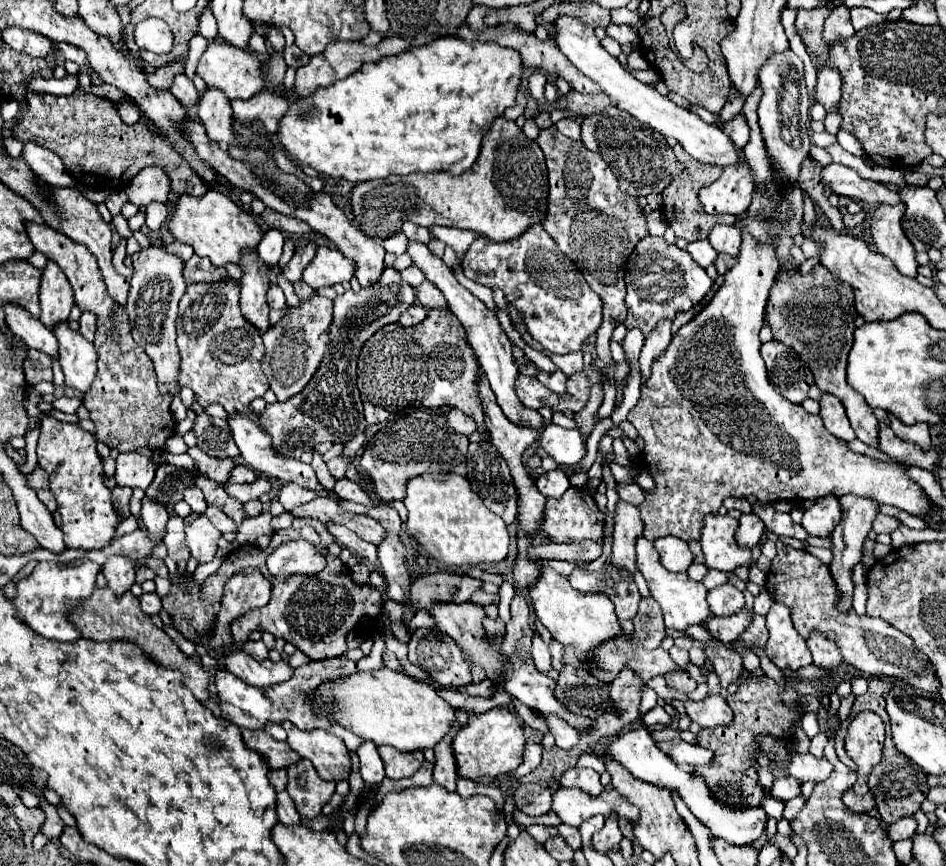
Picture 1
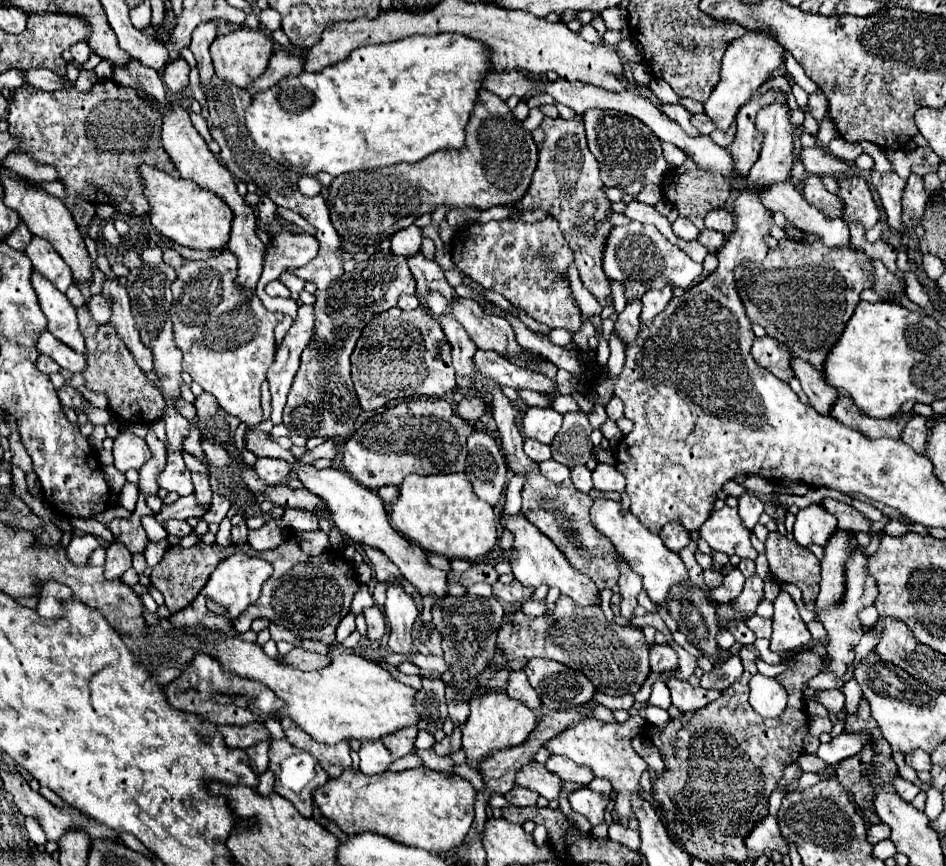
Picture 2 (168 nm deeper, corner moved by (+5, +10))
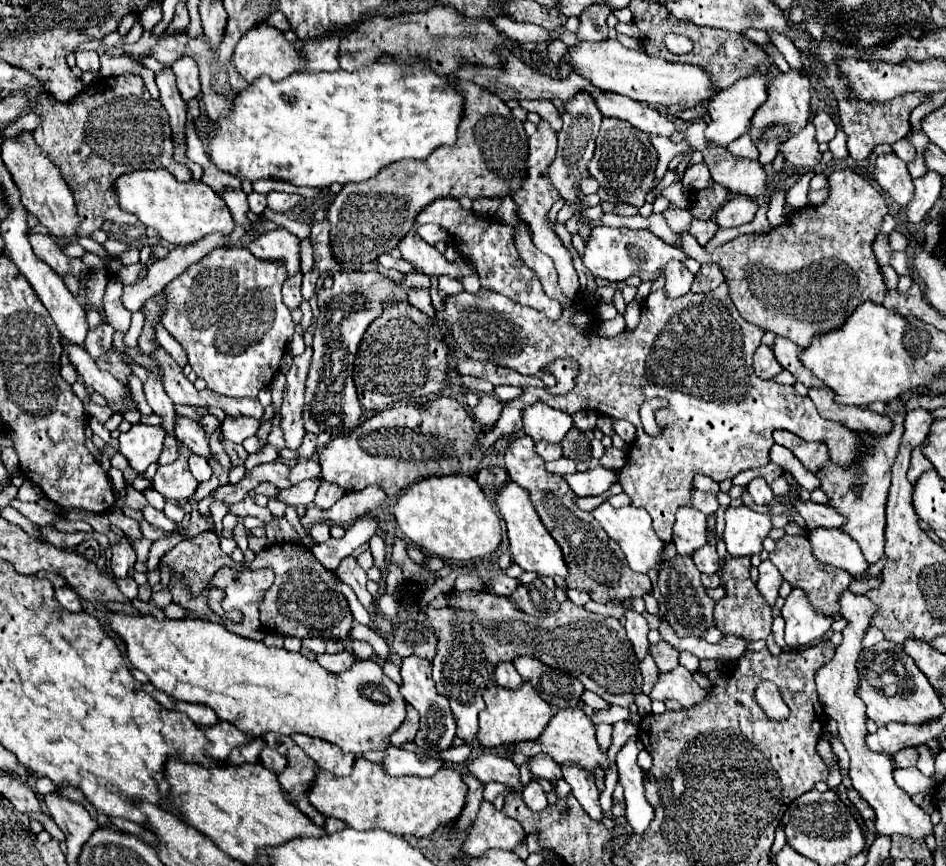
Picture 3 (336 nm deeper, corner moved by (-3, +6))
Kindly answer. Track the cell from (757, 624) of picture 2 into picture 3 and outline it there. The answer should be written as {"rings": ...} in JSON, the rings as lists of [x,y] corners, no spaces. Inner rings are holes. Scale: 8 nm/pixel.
{"rings":[[[778,616],[774,618],[774,624],[772,624],[772,634],[774,634],[774,640],[778,646],[786,648],[786,642],[784,642],[784,618]]]}

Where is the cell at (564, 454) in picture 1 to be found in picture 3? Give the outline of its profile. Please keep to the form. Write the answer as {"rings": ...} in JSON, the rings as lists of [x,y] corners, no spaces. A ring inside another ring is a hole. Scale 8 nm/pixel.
{"rings":[[[538,402],[524,410],[524,432],[534,440],[546,440],[548,444],[556,444],[564,438],[564,434],[572,428],[572,416],[560,412],[556,408],[548,408],[546,404]]]}

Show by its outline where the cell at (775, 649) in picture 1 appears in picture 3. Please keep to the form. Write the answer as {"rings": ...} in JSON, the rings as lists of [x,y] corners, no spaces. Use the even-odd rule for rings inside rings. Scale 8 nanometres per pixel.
{"rings":[[[794,588],[786,598],[782,616],[786,620],[786,644],[792,650],[820,642],[832,624],[830,616],[820,616],[814,612],[812,604],[800,588]]]}

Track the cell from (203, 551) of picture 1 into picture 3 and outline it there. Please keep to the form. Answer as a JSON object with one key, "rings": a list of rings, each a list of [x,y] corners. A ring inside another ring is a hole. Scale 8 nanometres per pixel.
{"rings":[[[148,506],[148,508],[144,508],[142,510],[142,514],[144,514],[144,518],[152,524],[152,526],[156,526],[156,528],[160,528],[160,530],[164,530],[164,532],[176,532],[178,530],[178,524],[174,522],[174,520],[170,520],[164,512],[158,512],[158,510],[154,510],[152,506]]]}

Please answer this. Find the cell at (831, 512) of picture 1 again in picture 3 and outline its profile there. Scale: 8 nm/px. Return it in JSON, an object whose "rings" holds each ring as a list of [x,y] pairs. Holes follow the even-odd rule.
{"rings":[[[812,528],[808,530],[808,542],[812,546],[812,554],[824,564],[842,568],[852,576],[860,576],[868,570],[862,550],[848,534],[840,532],[840,528]]]}

